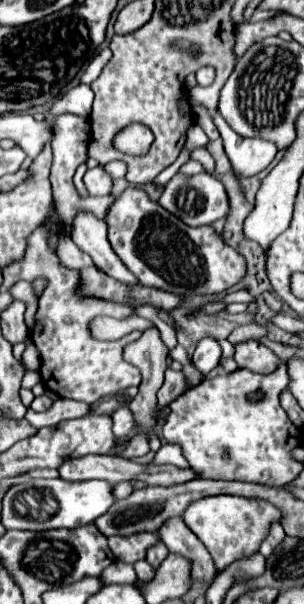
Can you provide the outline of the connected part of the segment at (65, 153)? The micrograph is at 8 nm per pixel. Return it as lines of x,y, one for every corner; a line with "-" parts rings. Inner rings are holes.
62,114
62,116
56,118
54,136
52,136
52,142
50,142
52,144
52,152
54,152
50,182
52,182
52,196
54,196
54,202
56,202
58,220
68,224
68,228
72,226
72,214
76,210
92,210
98,218
104,218
104,210
108,210
108,206
112,204
112,198
114,198
114,196
106,196
106,198
88,196
88,198
82,200
78,196
76,188
74,188
72,176
74,176
78,164
86,160
88,140
90,140
90,122
88,122
88,118
82,118
82,116
76,116
76,114

